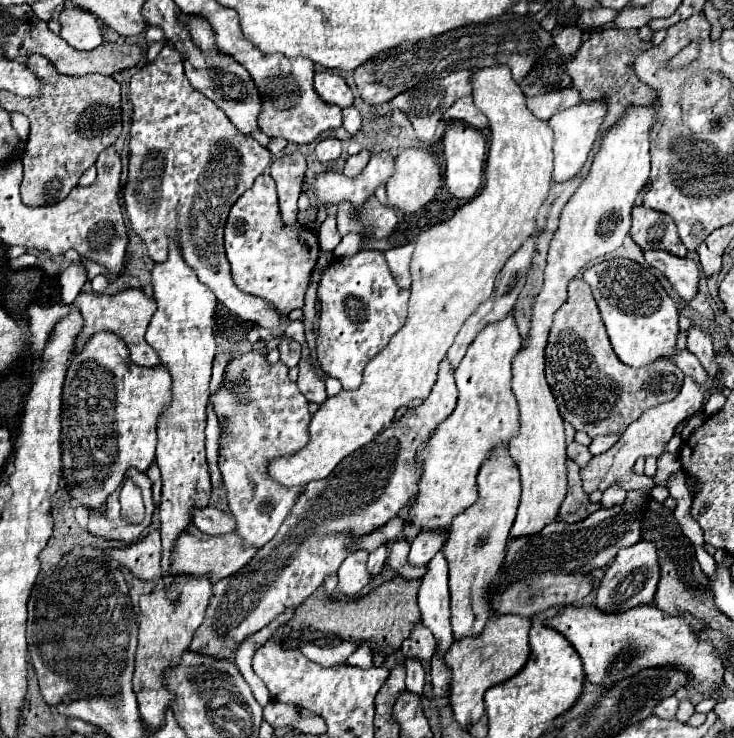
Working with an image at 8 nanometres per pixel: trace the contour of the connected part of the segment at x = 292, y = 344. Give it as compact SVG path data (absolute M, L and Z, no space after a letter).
M283 339L281 345L279 345L279 351L281 351L281 361L287 367L295 367L299 363L299 359L301 359L301 345L297 341Z

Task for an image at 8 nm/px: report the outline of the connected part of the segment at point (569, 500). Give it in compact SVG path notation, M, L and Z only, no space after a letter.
M569 461L567 465L567 479L569 479L569 491L557 519L563 523L579 523L587 519L591 513L595 513L597 509L601 509L601 503L593 503L589 495L583 491L579 467L573 461Z

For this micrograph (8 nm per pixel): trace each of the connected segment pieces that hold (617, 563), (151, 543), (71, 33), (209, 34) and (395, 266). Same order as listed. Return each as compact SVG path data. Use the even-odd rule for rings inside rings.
M641 539L639 543L621 549L613 561L613 565L607 569L605 577L601 579L599 587L595 589L595 605L605 611L625 611L641 603L651 603L657 593L657 583L661 577L657 547L651 541Z
M153 531L143 541L129 545L125 549L109 551L119 565L129 567L129 571L145 581L159 581L161 579L161 539L159 533Z
M65 7L59 15L61 25L61 37L75 49L91 51L103 43L99 21L93 13L81 9L81 7Z
M179 15L179 19L189 27L191 35L193 35L193 41L201 47L201 49L209 49L209 47L215 47L215 37L213 37L213 31L209 27L209 23L201 17L189 17L189 15Z
M389 249L389 251L385 251L391 273L403 289L411 287L411 269L409 269L411 255L413 255L413 249Z

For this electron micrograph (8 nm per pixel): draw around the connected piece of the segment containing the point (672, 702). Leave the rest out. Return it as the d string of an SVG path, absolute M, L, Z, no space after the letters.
M665 697L663 701L659 701L653 707L653 713L659 715L661 719L673 719L675 717L675 711L677 711L677 705L679 705L679 699L677 697Z

